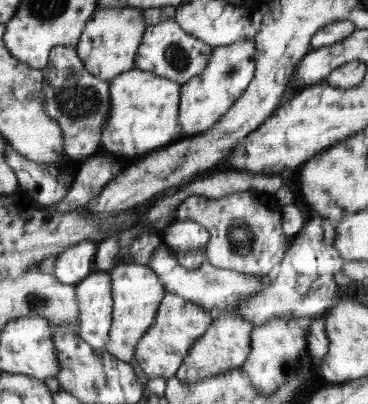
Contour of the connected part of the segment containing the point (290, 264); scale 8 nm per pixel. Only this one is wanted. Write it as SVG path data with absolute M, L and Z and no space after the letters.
M312 213L310 218L306 220L303 229L291 241L289 249L285 252L270 280L270 284L268 284L268 288L262 288L261 291L241 299L239 308L231 311L239 312L241 318L249 320L253 327L261 326L261 324L265 324L271 318L289 318L289 320L295 318L301 324L301 328L307 329L307 320L312 321L317 316L324 315L335 304L333 296L335 296L335 288L338 285L333 280L333 275L342 271L344 260L334 248L334 231L334 225L329 220L322 218L317 213Z

